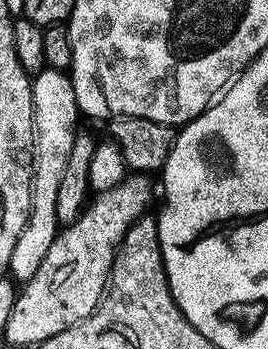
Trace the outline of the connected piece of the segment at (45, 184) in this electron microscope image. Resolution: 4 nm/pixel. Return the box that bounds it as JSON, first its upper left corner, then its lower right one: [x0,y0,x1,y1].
[29,68,80,203]

